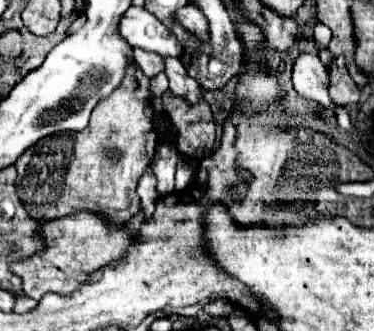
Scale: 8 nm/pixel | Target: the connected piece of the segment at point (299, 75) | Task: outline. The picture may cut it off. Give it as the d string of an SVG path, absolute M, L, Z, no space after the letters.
M300 53L294 61L292 71L294 89L308 101L332 109L334 101L328 95L328 67L318 59L318 55Z

